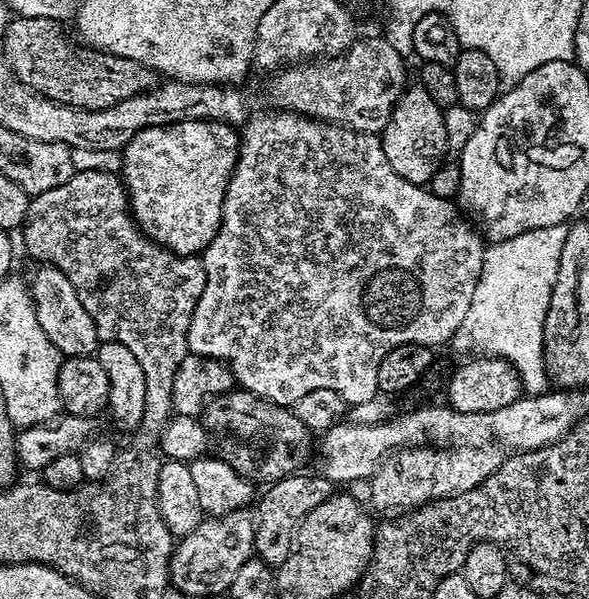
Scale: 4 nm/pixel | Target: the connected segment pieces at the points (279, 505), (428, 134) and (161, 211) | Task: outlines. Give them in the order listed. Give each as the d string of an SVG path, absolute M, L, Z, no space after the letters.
M293 474L269 483L264 492L264 497L255 505L254 523L256 525L256 547L255 553L259 559L265 560L269 566L278 566L286 562L286 554L290 554L292 537L296 527L314 510L314 506L322 506L334 495L334 484L326 477L319 474L312 476L300 476Z
M409 87L393 109L390 122L380 136L386 162L390 162L398 175L406 178L406 182L424 186L429 183L427 180L435 178L444 160L447 143L444 109L436 105L434 98L430 98L424 88Z
M183 120L177 124L144 128L141 132L136 132L122 149L122 183L130 201L135 227L151 243L175 255L196 256L203 253L220 229L224 195L239 150L240 138L237 129L220 120Z

